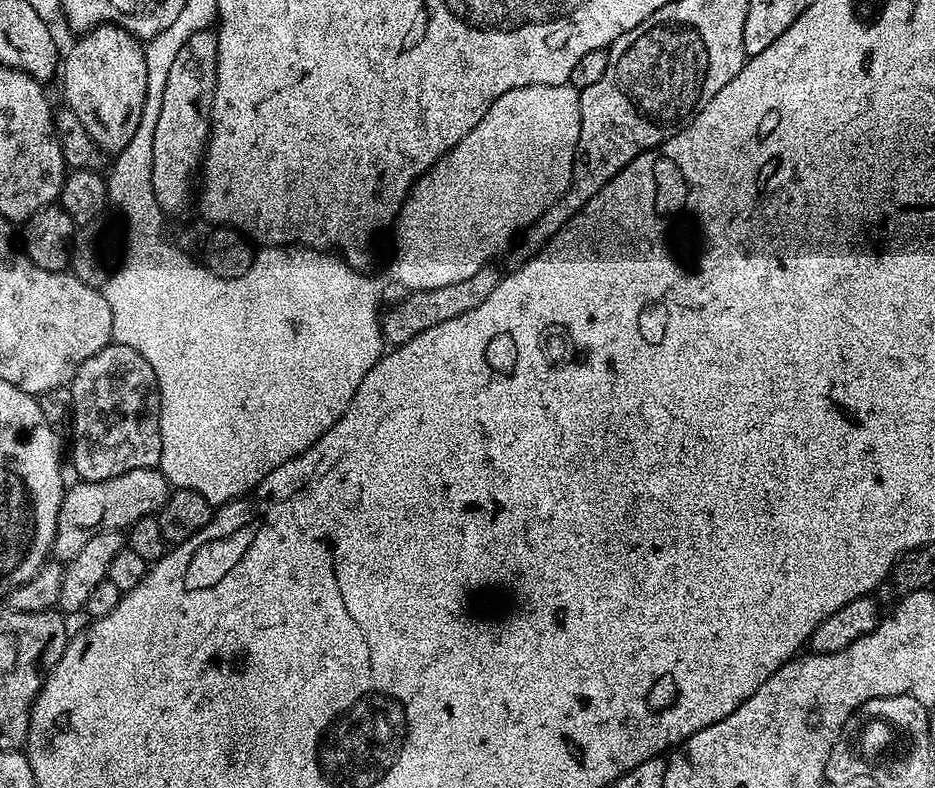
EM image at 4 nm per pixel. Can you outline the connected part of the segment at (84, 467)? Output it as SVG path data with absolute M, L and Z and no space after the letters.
M115 342L106 345L102 350L98 350L98 354L94 354L94 358L86 358L86 362L78 366L70 391L72 394L70 463L81 481L102 482L110 478L118 478L118 474L126 474L130 470L154 468L159 465L162 454L160 387L150 362L146 362L146 358L138 354L138 350L130 350L130 346L122 346Z

